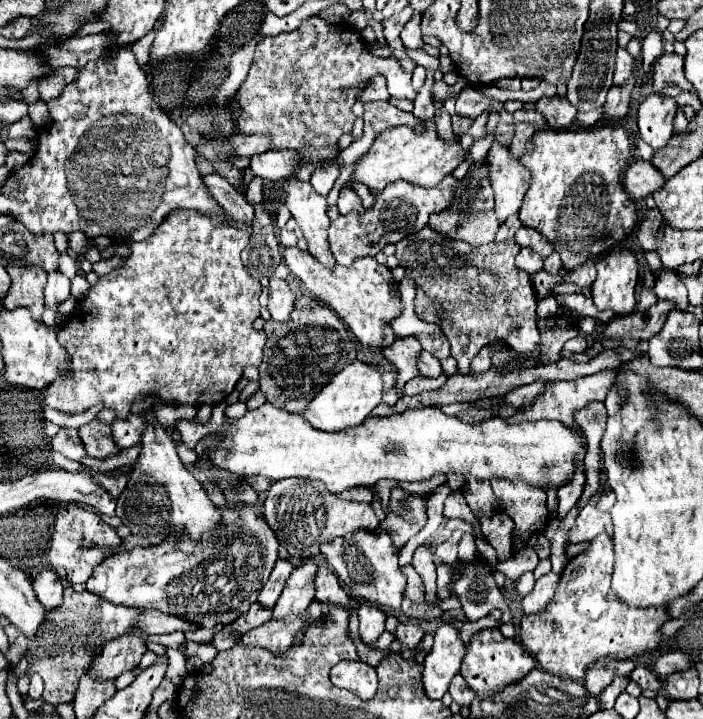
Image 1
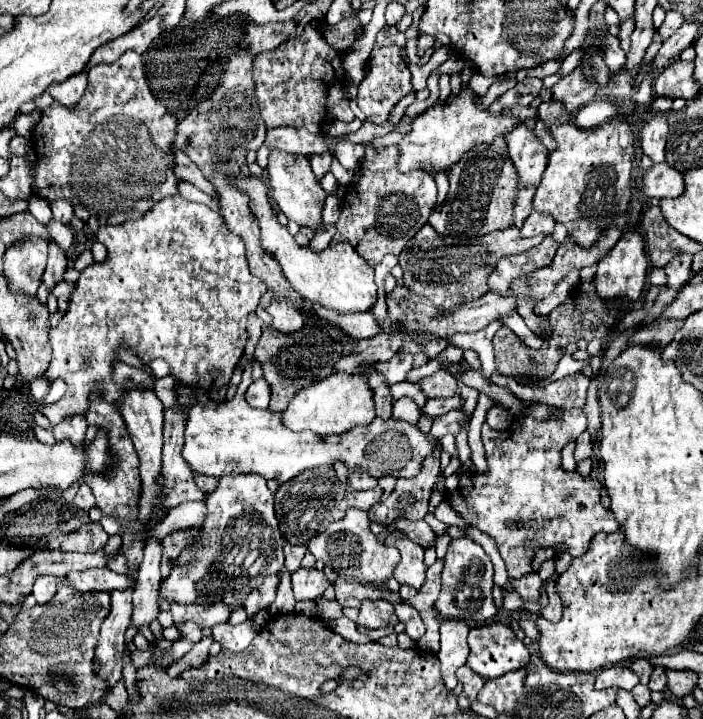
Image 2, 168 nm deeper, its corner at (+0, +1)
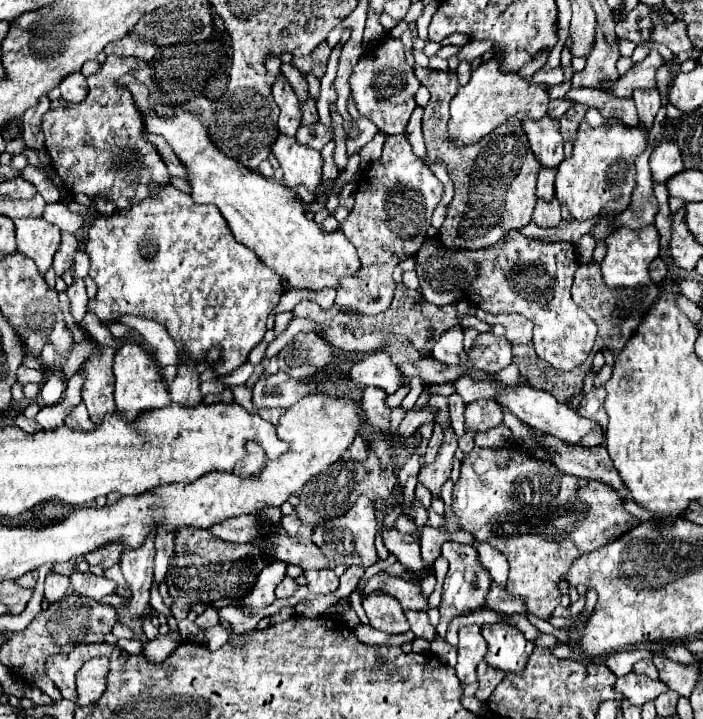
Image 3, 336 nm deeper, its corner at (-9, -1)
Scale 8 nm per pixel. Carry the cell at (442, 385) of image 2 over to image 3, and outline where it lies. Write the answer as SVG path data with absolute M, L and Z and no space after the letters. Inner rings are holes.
M468 376L458 378L454 382L454 386L456 386L456 392L462 396L464 404L470 404L470 402L480 400L480 398L496 398L496 394L498 394L494 384L490 384L490 382L476 382L476 380L468 378Z

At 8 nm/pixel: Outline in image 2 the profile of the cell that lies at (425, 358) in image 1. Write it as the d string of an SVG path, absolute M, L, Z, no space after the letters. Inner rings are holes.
M395 354L387 362L377 362L375 368L377 368L377 372L381 372L385 376L387 384L403 382L403 380L407 380L407 372L413 368L413 356L409 356L409 354Z

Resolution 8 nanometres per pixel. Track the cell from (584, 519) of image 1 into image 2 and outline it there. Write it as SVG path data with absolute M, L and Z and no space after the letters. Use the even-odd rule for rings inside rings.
M525 404L515 422L501 432L483 424L481 440L489 464L485 474L469 476L467 470L459 468L445 480L451 506L467 524L495 540L511 578L537 572L545 560L553 558L553 550L567 550L573 556L581 556L597 532L615 532L619 528L611 510L599 502L601 482L561 468L559 452L563 446L587 430L583 408L551 406L547 420L535 420L529 410L531 406ZM557 478L559 482L553 482Z

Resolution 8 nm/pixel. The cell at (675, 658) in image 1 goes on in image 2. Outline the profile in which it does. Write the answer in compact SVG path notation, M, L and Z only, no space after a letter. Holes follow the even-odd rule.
M655 666L653 674L651 674L651 682L647 684L651 690L665 690L665 682L663 682L663 676L665 676L665 666Z

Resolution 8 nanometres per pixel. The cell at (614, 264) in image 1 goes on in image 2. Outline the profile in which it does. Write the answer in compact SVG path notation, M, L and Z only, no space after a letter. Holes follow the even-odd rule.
M625 232L619 242L609 250L607 256L603 256L597 264L597 274L595 274L595 288L597 294L607 300L607 298L629 298L629 300L639 300L645 280L647 280L647 268L649 260L645 254L645 244L643 236L637 232Z

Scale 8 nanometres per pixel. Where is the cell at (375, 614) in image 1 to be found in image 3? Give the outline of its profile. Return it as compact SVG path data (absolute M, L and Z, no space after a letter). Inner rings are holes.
M364 594L362 606L366 616L370 618L370 626L376 630L382 630L386 634L404 634L410 630L400 602L390 594Z

